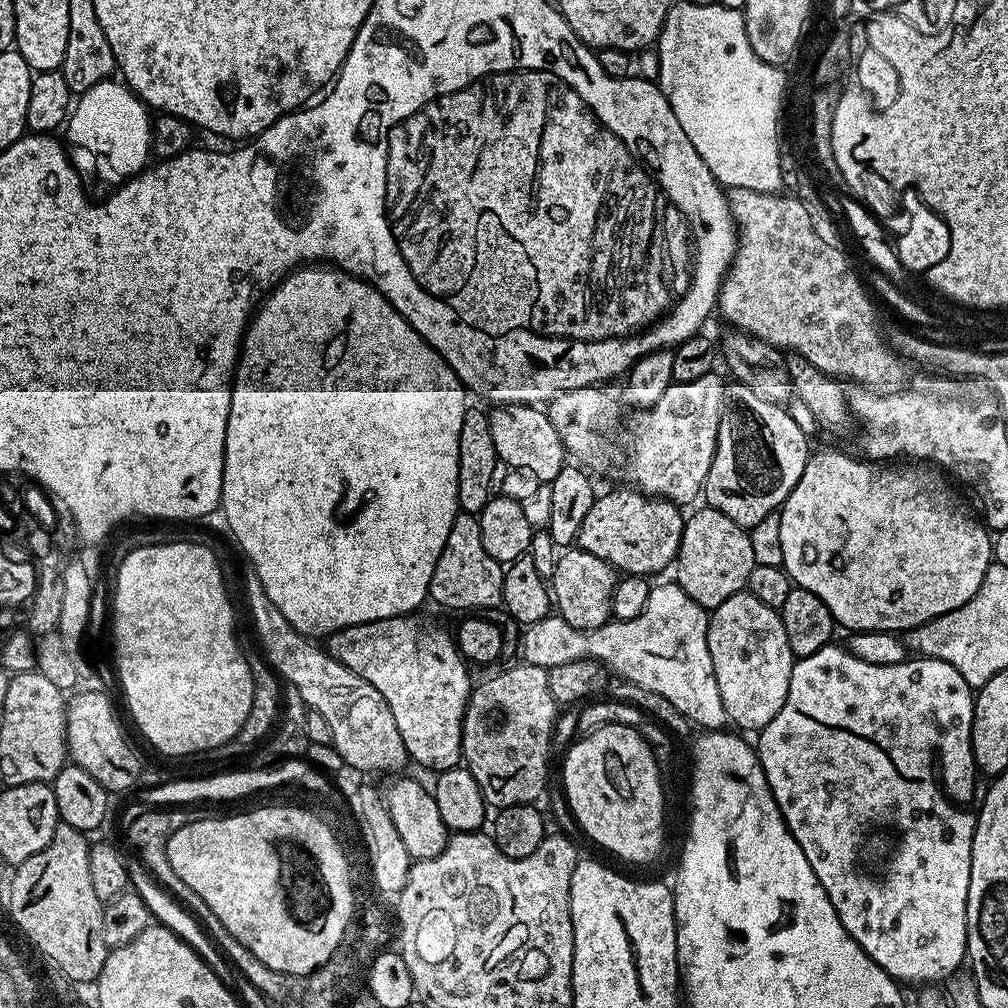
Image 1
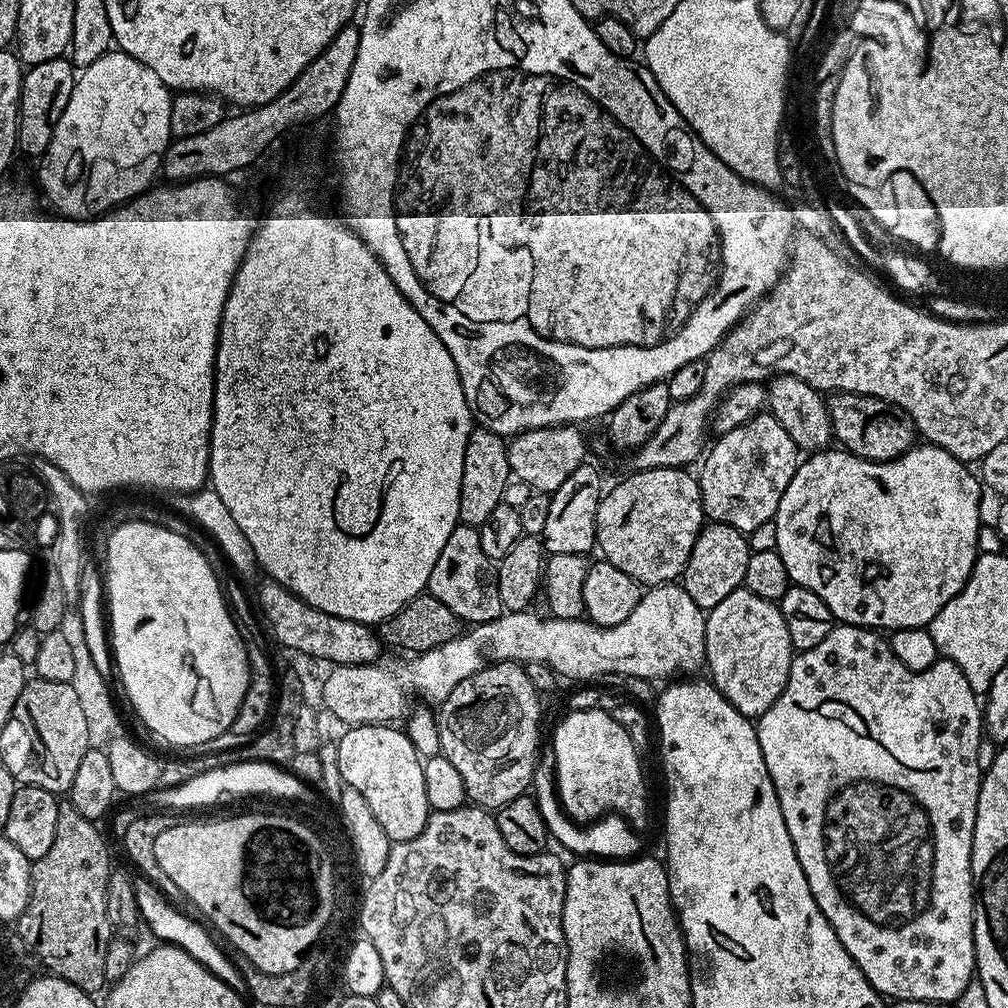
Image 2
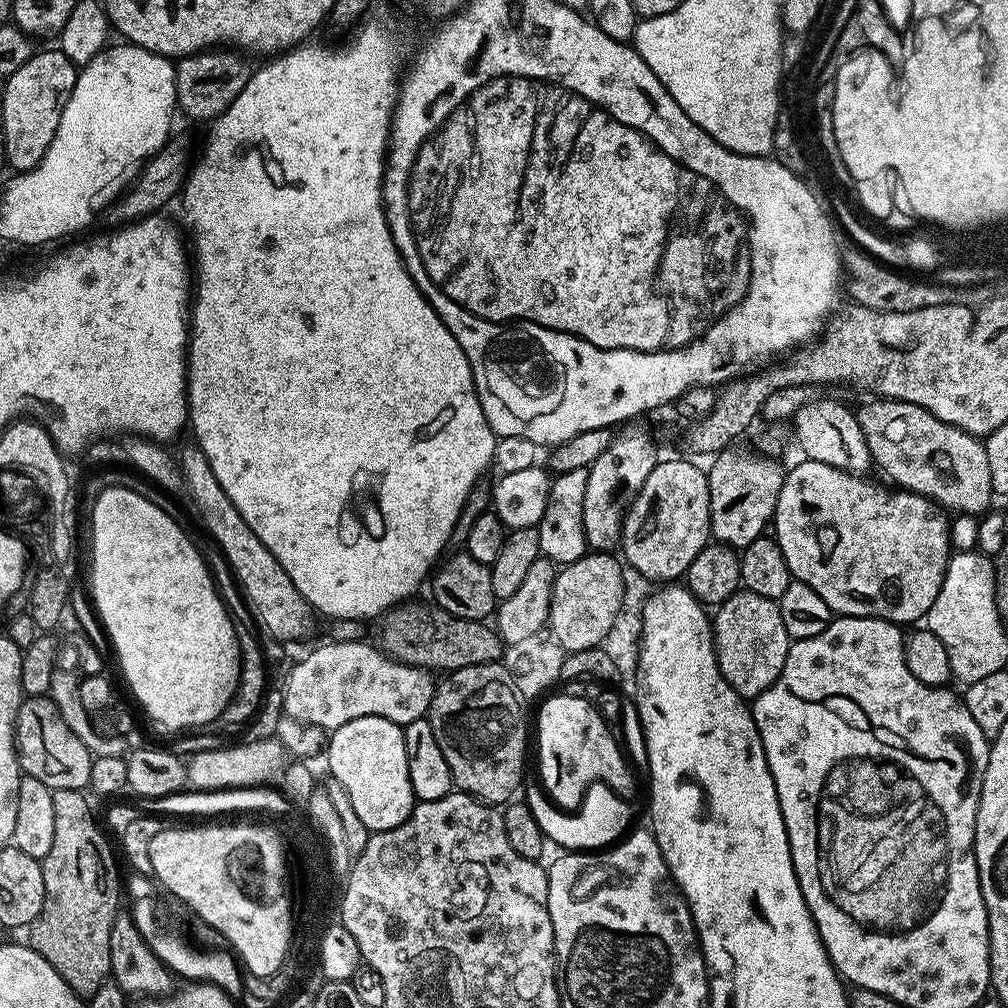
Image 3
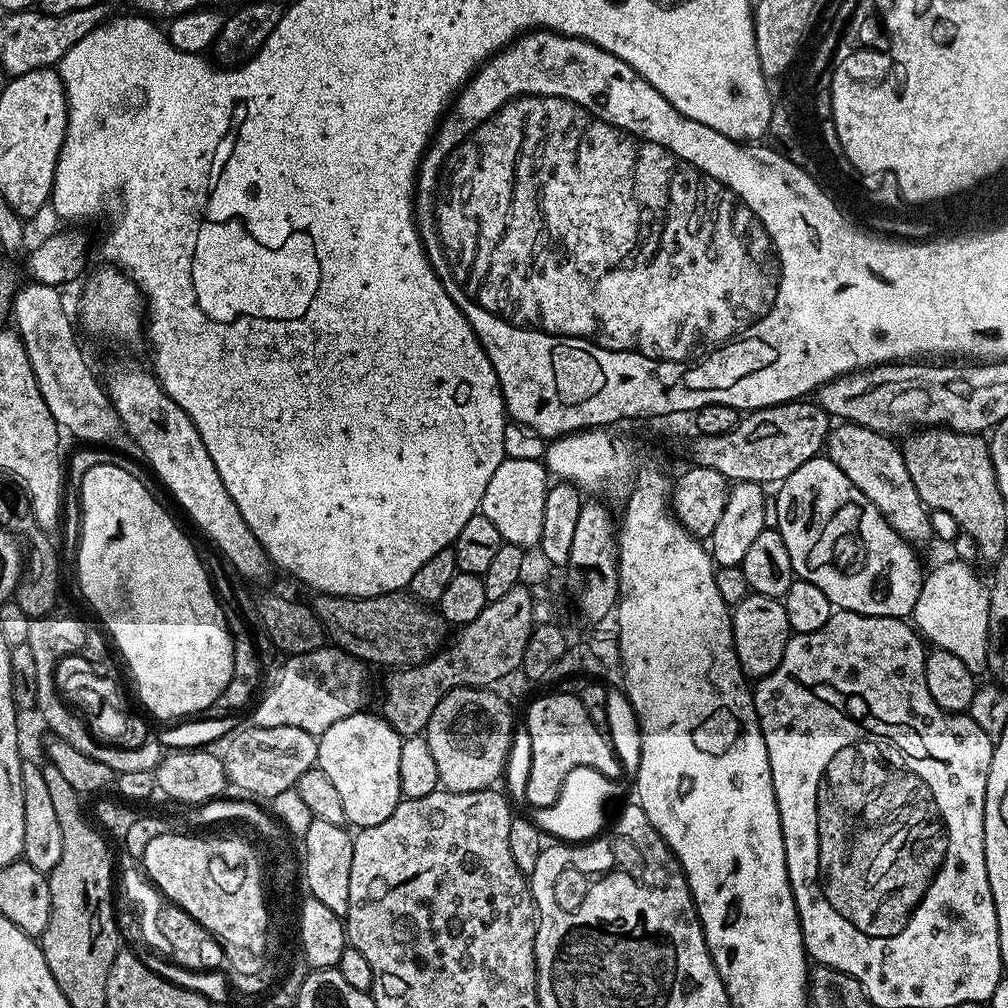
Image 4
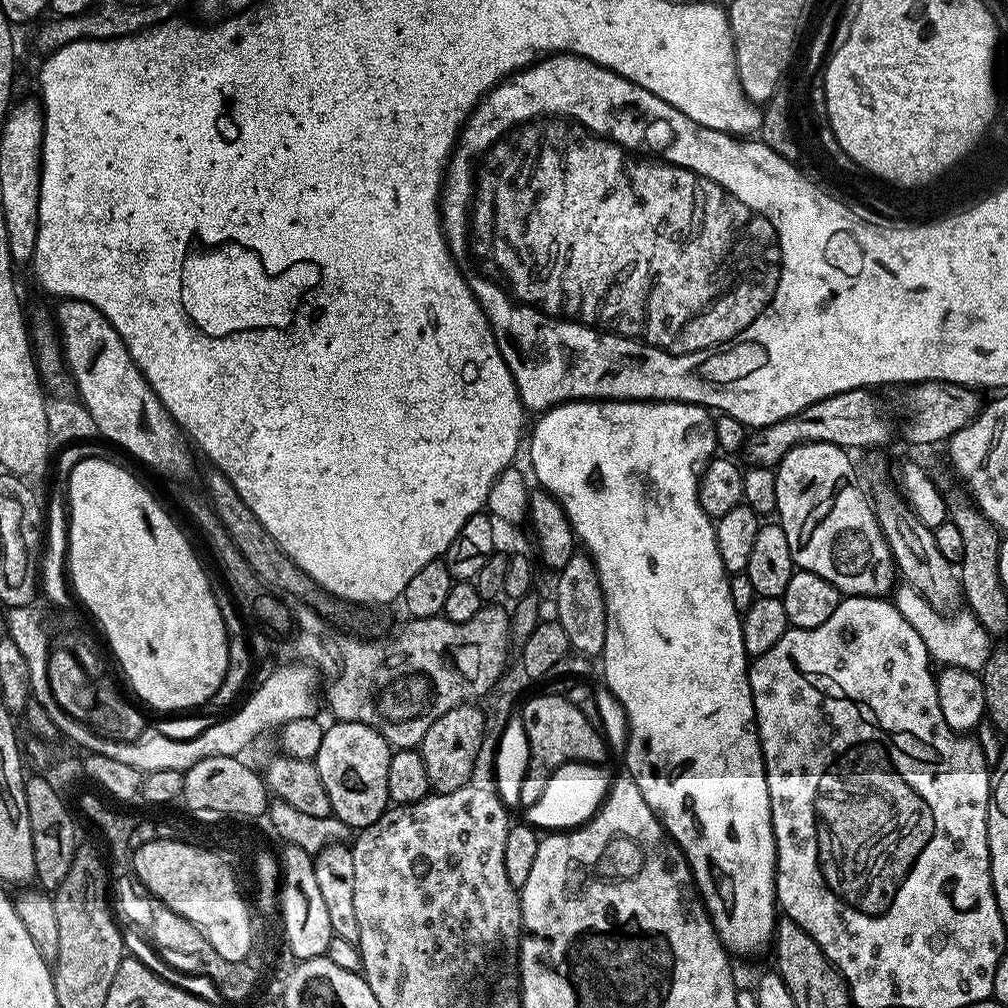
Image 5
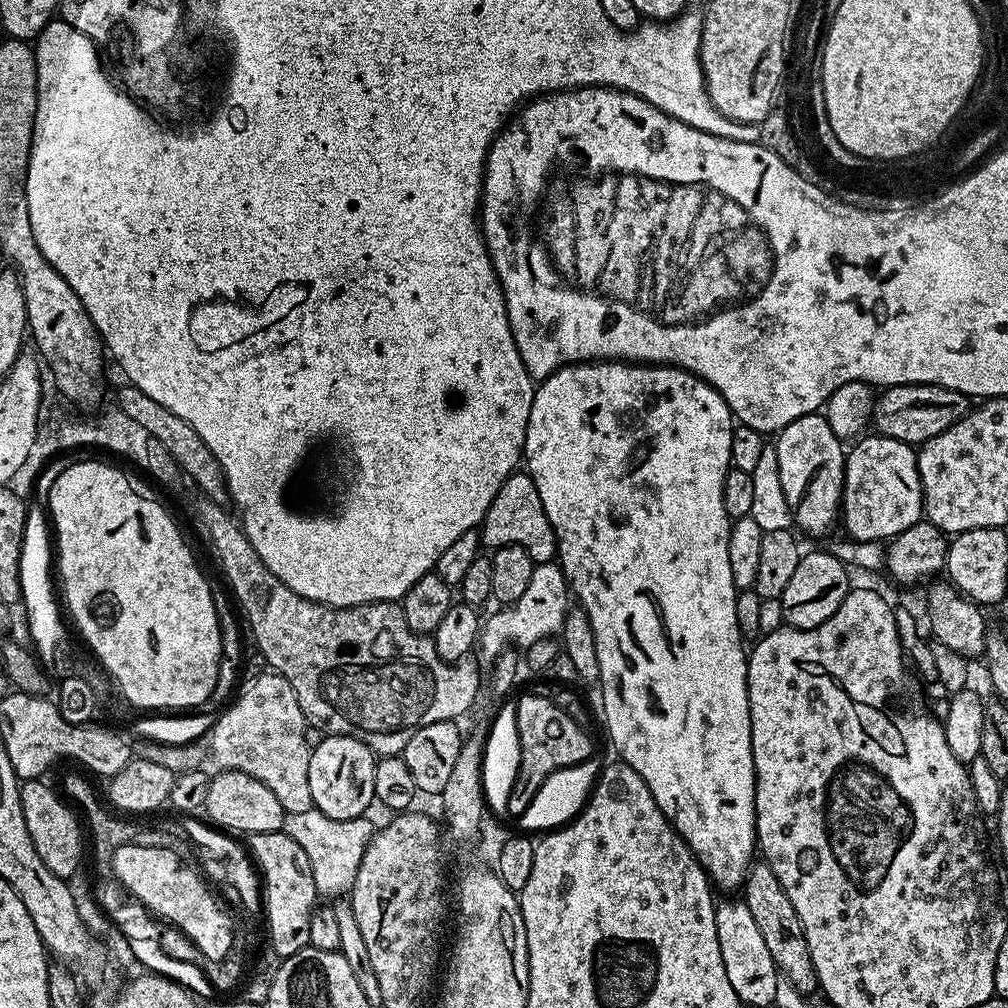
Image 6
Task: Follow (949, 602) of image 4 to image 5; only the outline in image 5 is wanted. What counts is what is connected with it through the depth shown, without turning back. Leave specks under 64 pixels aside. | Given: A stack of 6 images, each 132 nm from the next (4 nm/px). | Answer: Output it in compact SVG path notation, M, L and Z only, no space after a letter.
M901 583L895 589L894 603L896 609L906 618L906 622L910 622L910 626L914 626L914 630L918 630L918 638L922 638L929 657L937 665L965 668L977 674L983 673L990 651L990 643L988 644L990 634L971 612L961 610L961 612L954 613L953 616L943 616L938 609L928 605L931 604L929 597L919 596L906 583Z

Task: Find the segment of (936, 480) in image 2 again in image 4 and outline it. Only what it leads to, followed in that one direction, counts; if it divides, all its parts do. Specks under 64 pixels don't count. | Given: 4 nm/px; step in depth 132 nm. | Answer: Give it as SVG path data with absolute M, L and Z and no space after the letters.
M821 454L815 456L810 462L798 466L798 470L794 470L794 474L790 474L779 485L778 491L780 493L774 497L774 503L778 512L777 528L780 529L780 533L782 534L782 542L786 542L786 550L790 550L792 570L799 579L818 586L818 590L822 590L822 594L826 594L826 598L830 603L837 609L845 612L857 612L863 616L911 617L912 611L914 610L914 602L918 602L918 594L920 593L920 585L922 583L920 560L916 557L917 549L909 544L907 540L901 538L889 526L884 515L870 502L870 498L866 498L866 494L862 494L862 490L858 490L858 486L854 486L854 482L850 482L850 478L846 478L846 474L842 474L842 470L838 470L838 466L834 466L834 462L829 460L827 455Z

